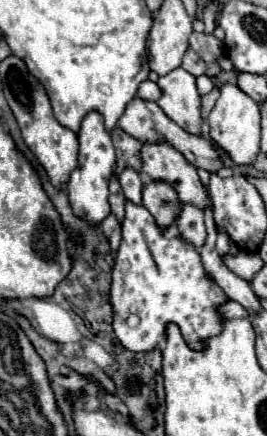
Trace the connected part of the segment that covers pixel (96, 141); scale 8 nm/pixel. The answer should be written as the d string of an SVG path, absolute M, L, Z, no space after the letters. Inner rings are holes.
M90 111L84 117L84 121L80 125L80 131L78 131L78 143L80 143L78 165L70 173L70 179L66 183L66 191L68 191L70 205L72 205L74 213L84 217L92 225L98 225L110 213L108 179L114 173L114 163L116 163L116 155L114 155L114 145L110 141L110 133L106 131L104 119L102 119L102 115L98 111Z

